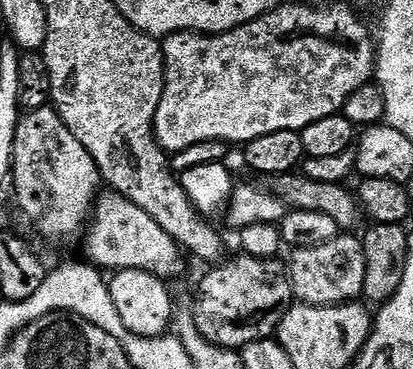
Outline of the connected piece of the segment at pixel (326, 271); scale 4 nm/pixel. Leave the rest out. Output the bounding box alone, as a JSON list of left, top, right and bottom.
[287,234,365,308]

